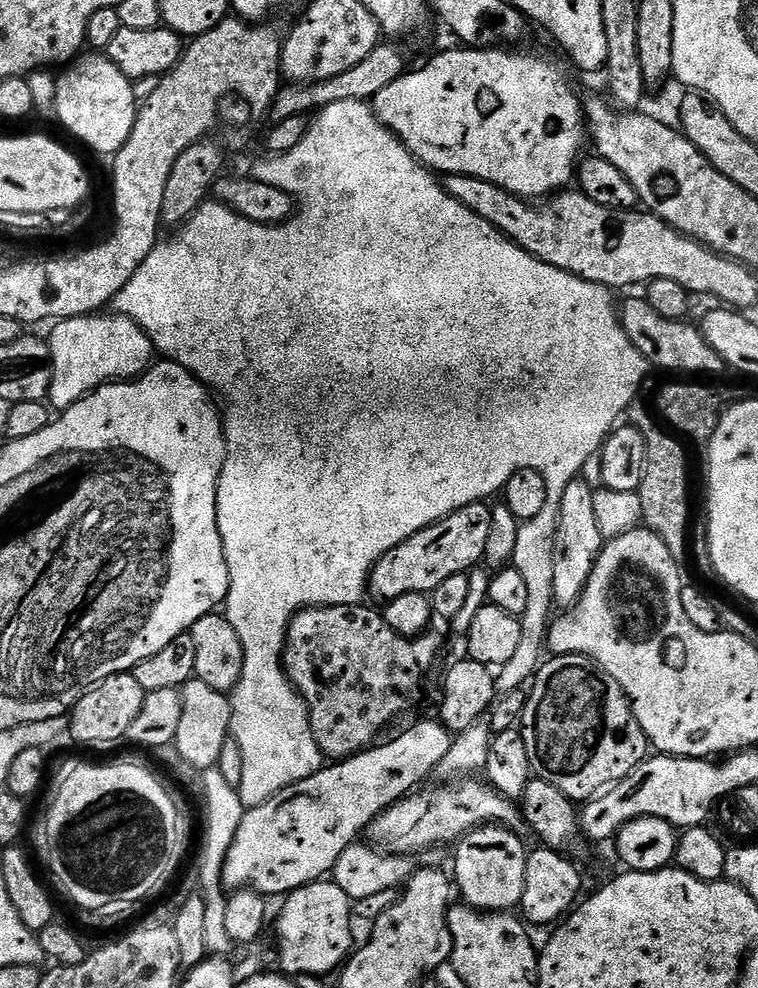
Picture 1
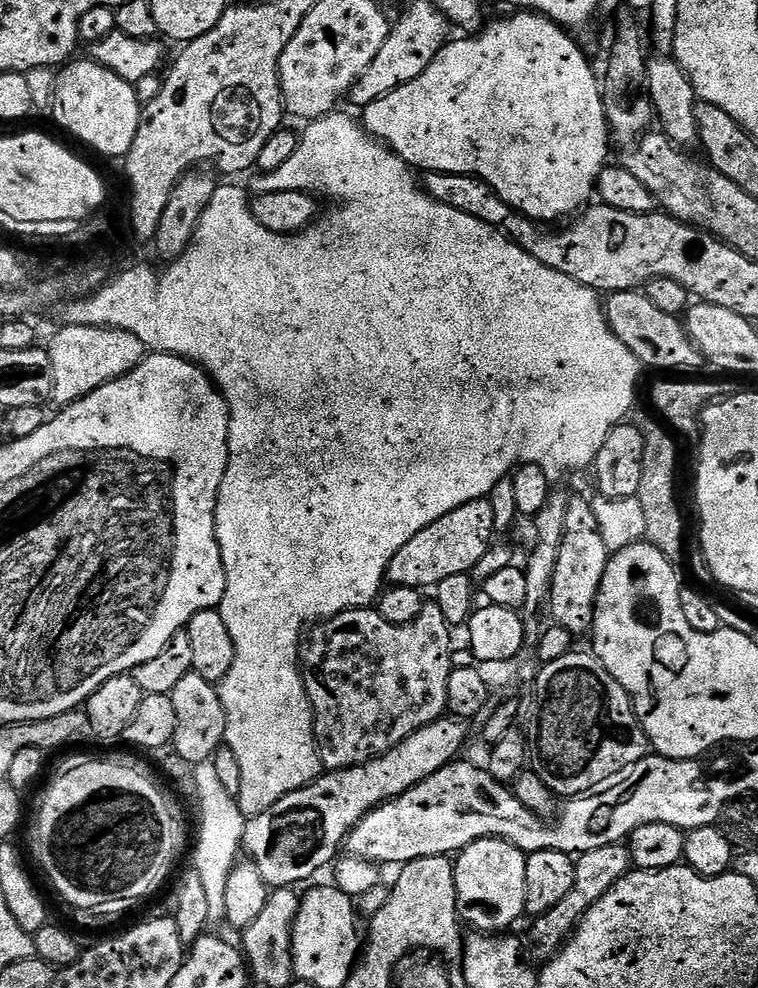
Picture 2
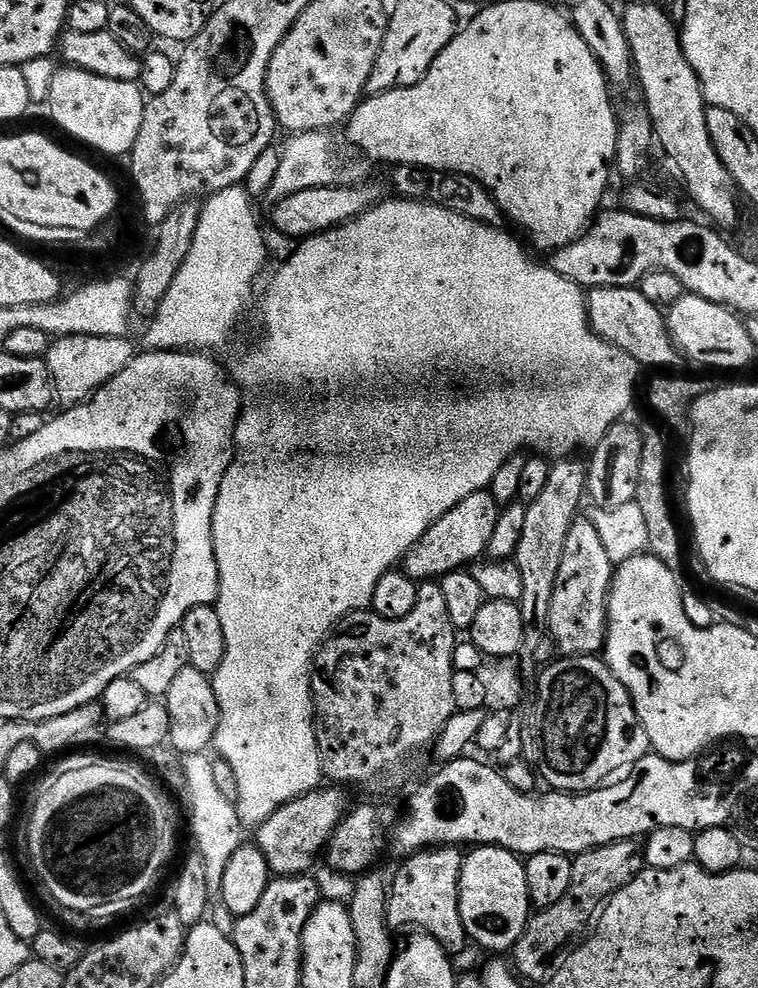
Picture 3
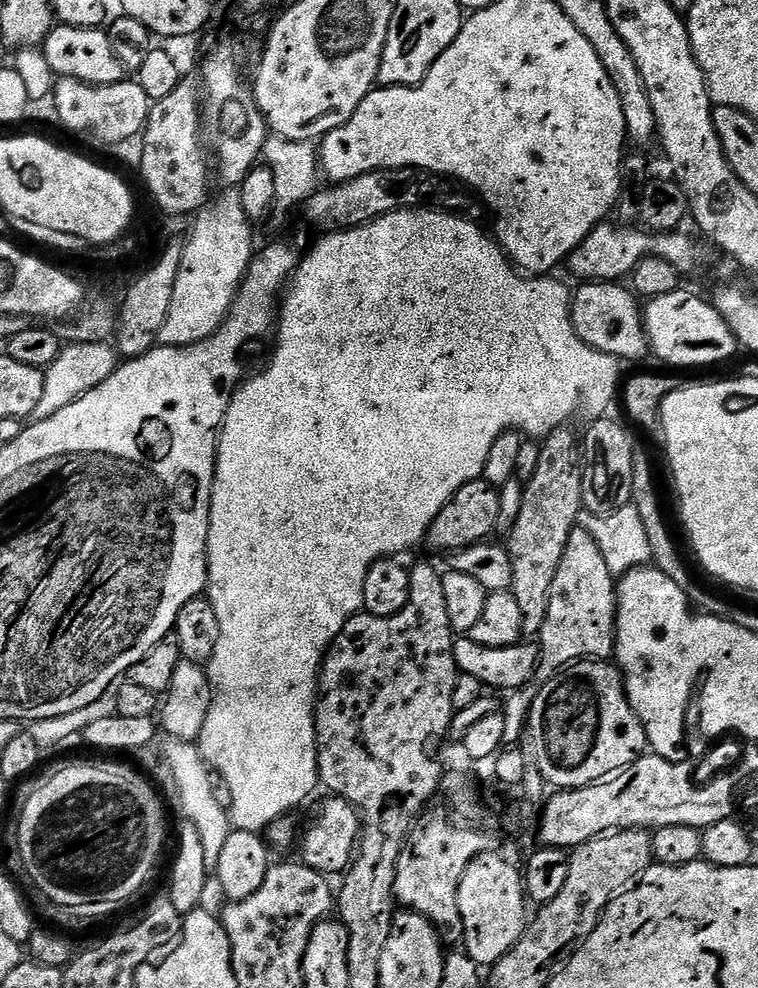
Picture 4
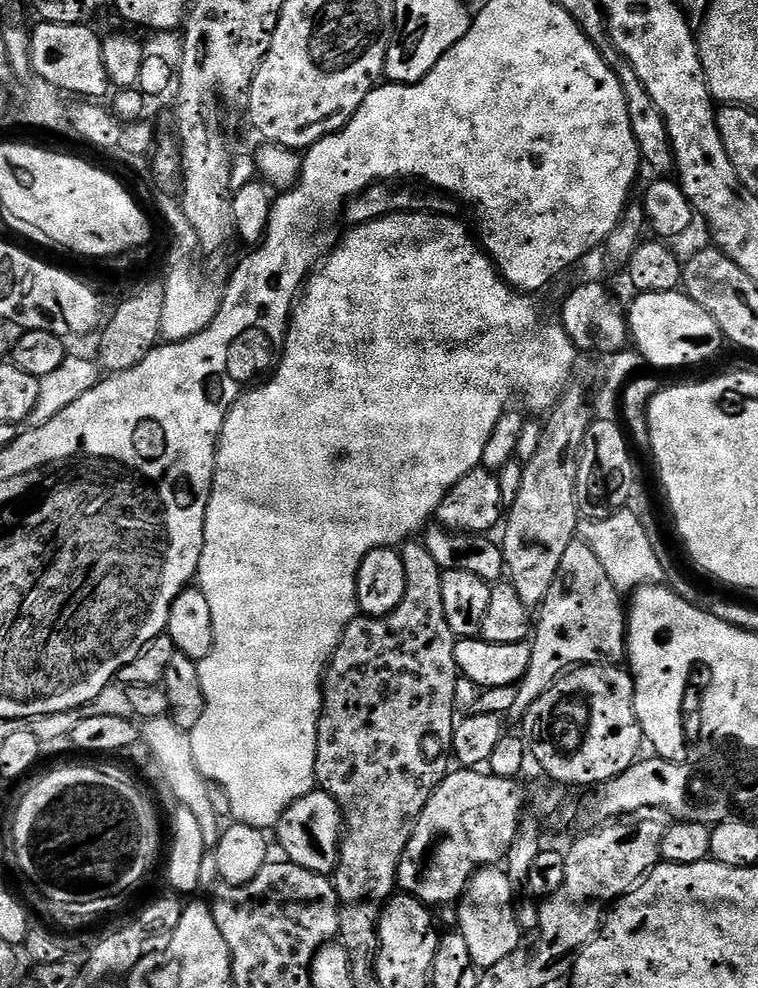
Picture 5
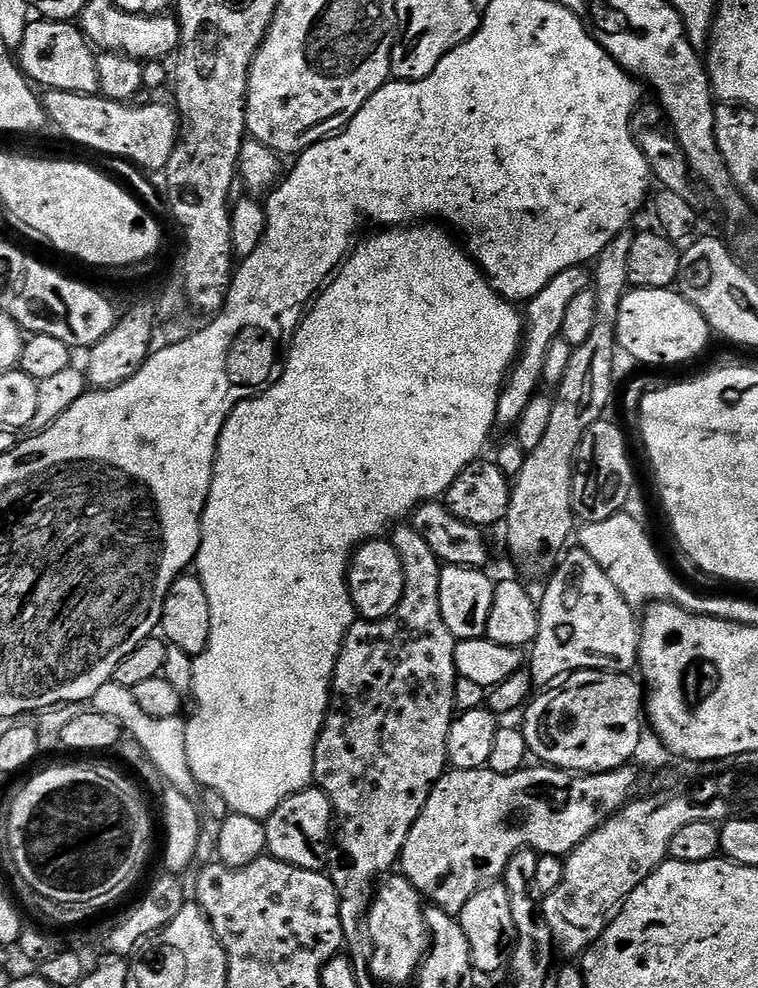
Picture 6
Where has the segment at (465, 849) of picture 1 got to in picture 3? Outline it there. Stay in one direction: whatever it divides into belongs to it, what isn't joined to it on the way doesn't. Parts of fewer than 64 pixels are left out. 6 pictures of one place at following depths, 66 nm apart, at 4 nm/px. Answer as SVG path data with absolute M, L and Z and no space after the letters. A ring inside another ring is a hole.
M476 846L472 853L464 856L464 865L460 871L460 913L462 914L462 926L466 930L469 941L486 951L488 954L504 954L515 948L518 938L528 925L528 917L533 911L532 900L528 897L526 886L525 861L515 852L505 848L491 846Z

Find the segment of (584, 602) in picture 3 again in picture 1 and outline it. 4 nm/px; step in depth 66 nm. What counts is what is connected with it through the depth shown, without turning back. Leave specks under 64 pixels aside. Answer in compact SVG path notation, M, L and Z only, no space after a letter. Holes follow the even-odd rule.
M578 478L566 486L558 510L556 541L554 542L554 604L557 609L570 610L580 601L582 590L594 570L594 562L604 548L606 539L598 528L595 508L595 491L584 478Z

